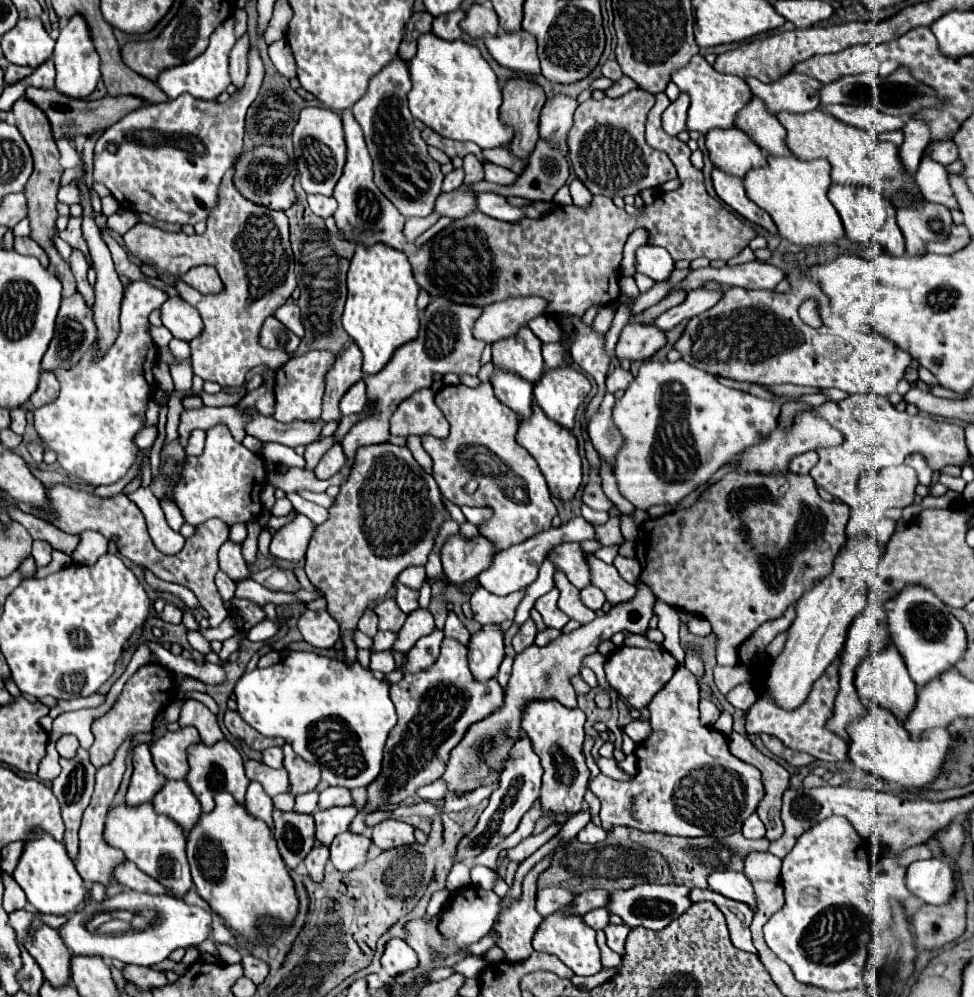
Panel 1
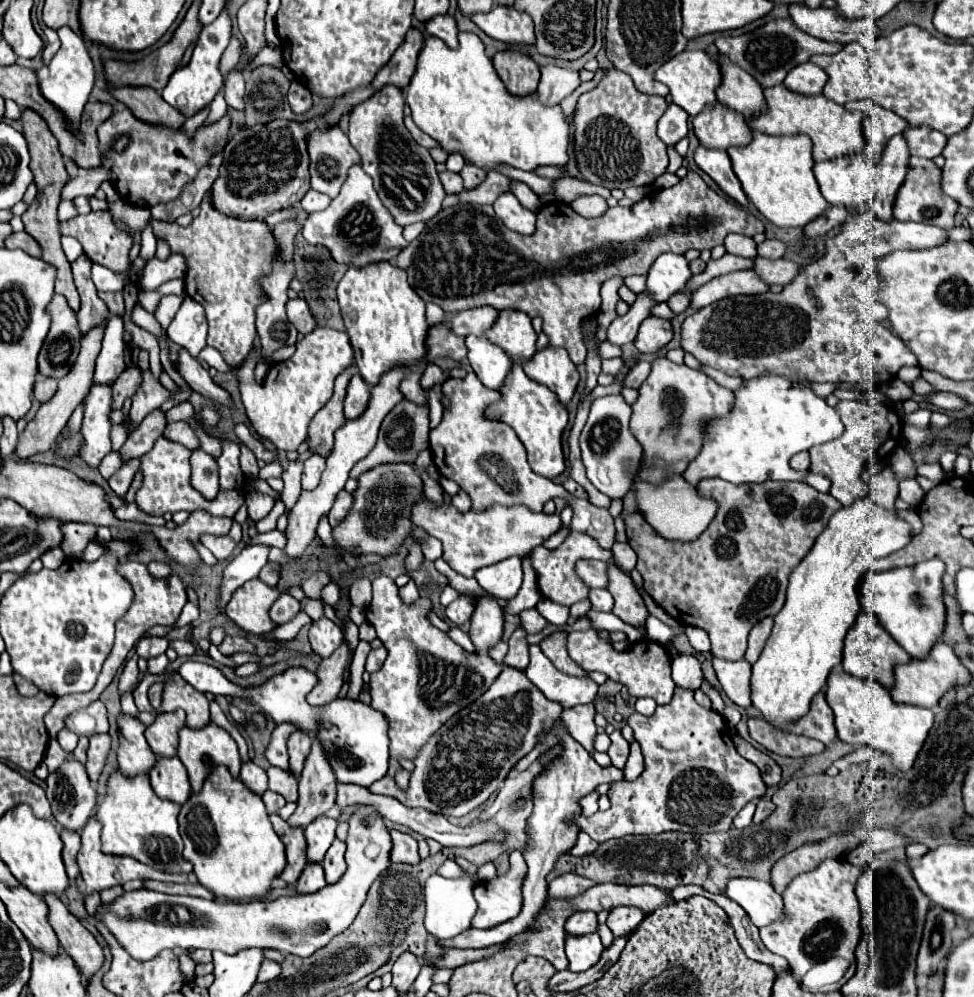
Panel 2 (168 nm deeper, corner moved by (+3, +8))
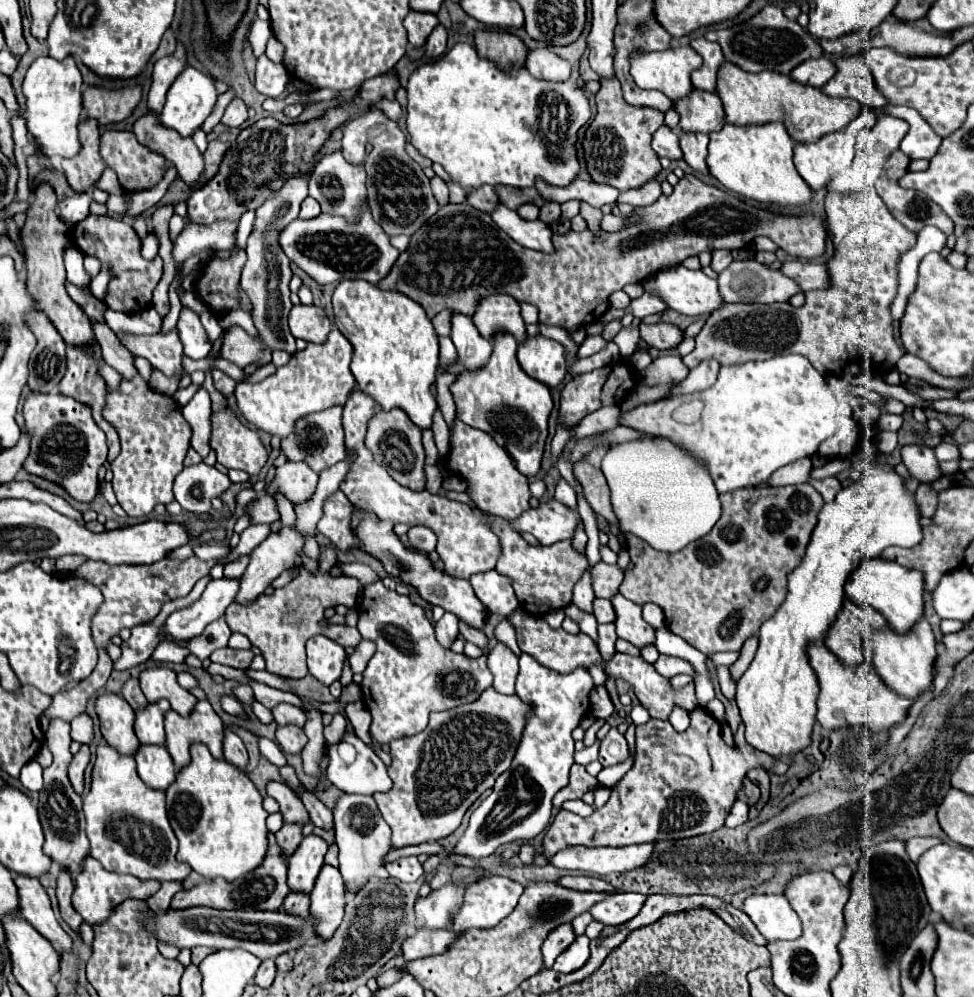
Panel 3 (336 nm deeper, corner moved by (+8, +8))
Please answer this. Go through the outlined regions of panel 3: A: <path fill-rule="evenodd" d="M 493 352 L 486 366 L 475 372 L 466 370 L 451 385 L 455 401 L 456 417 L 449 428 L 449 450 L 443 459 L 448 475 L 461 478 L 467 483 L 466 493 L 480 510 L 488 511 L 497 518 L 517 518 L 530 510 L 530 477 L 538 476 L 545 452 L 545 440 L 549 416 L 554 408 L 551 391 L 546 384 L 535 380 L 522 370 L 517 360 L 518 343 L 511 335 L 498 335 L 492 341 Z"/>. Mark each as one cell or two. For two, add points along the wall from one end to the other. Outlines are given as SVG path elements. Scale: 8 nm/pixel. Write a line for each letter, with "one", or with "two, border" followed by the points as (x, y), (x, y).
A: two, border (457, 416), (465, 423), (490, 433), (506, 451), (514, 465), (529, 477)

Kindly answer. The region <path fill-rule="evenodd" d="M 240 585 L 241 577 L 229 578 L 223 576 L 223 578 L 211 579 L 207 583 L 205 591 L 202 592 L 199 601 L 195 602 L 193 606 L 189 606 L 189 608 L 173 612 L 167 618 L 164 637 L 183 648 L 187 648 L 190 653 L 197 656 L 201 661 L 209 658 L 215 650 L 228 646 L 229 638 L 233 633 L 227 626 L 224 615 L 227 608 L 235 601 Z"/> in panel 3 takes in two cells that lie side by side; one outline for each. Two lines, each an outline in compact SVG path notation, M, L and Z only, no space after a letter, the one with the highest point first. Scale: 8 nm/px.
M223 576L211 579L199 601L189 608L173 612L164 627L164 637L170 640L189 641L204 632L207 624L225 615L240 590L241 577Z
M224 615L211 622L211 624L207 624L203 630L204 632L201 635L189 641L172 641L183 648L187 648L190 653L203 661L209 658L215 650L228 646L229 638L231 638L231 634L233 634L229 626L227 626Z

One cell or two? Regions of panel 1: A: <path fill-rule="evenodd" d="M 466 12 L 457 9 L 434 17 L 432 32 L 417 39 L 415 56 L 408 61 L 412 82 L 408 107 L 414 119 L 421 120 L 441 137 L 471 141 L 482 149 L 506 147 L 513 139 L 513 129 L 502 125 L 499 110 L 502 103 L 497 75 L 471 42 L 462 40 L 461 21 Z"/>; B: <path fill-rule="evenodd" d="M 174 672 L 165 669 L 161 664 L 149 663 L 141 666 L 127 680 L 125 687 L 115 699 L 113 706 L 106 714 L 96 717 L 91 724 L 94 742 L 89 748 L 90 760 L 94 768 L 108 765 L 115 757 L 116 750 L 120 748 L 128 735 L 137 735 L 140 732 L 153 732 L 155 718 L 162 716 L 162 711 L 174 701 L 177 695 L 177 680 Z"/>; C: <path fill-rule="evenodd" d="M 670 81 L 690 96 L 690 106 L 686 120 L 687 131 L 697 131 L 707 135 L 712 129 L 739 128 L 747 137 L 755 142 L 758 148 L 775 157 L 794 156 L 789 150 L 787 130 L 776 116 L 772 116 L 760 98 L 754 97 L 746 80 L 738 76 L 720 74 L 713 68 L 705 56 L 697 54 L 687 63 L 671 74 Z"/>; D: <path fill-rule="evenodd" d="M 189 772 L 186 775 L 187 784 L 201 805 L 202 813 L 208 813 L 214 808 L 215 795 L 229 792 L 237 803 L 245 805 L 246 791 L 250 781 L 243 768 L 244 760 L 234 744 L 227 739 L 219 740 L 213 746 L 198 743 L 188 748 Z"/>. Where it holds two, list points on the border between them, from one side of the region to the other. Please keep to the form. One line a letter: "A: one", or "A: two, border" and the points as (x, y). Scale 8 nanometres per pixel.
A: two, border (431, 33), (444, 39), (461, 39)
B: one
C: two, border (754, 97), (736, 116), (735, 126)
D: one

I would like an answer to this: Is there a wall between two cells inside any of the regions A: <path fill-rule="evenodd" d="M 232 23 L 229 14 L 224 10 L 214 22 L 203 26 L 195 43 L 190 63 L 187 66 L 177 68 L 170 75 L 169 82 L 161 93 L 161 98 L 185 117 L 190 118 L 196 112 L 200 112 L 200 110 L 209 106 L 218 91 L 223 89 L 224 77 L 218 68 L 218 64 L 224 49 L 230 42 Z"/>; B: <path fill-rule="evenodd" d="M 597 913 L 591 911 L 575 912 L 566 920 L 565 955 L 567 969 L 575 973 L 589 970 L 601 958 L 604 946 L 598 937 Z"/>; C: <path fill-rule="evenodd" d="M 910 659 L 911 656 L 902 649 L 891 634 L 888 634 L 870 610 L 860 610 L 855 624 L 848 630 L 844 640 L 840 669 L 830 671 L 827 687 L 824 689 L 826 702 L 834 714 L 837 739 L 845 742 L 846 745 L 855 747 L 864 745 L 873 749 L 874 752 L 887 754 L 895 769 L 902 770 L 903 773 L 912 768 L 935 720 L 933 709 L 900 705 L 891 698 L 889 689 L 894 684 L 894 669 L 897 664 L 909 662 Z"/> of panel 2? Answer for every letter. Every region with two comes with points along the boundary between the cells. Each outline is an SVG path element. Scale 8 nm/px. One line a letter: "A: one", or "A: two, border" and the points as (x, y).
A: one
B: two, border (596, 932), (580, 935), (565, 937)
C: two, border (839, 669), (858, 677), (868, 677), (879, 681), (888, 689)

